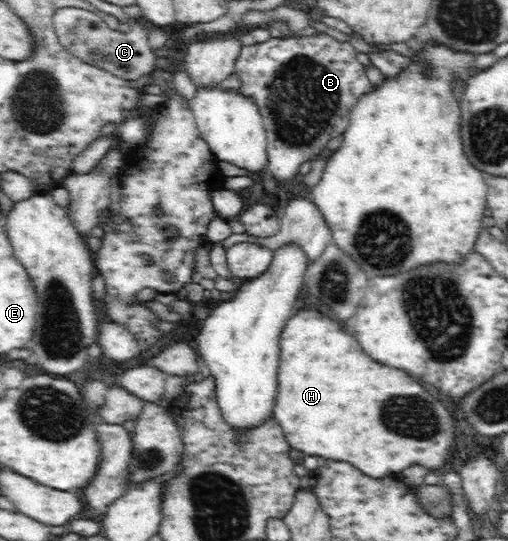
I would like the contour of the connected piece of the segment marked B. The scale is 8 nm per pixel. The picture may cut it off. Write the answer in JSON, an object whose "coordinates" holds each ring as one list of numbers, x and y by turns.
{"coordinates":[[313,33,312,35,313,36,289,35,279,36,277,38,272,37,268,42,263,42,263,44,244,46,234,66,234,72,241,78,241,86,238,92,241,92,242,96,249,96,249,98,252,98,254,104,256,104,259,111,261,111,267,135,268,145,266,151,269,155,266,168,273,172,273,176,275,176,277,180,289,180,289,178,293,178,293,176,297,174,297,170,299,170,297,166,299,166,301,162,311,160,311,156,315,156,315,154,319,154,319,152,323,150,323,146,325,146,327,140,331,140,331,138,343,134,349,124,349,114,352,113,352,109,356,106,356,102,363,94,368,93,373,86,371,81,367,78,364,65,357,61,355,57,358,52,354,46,351,46,349,42,338,42,335,38,332,38,326,33]]}

